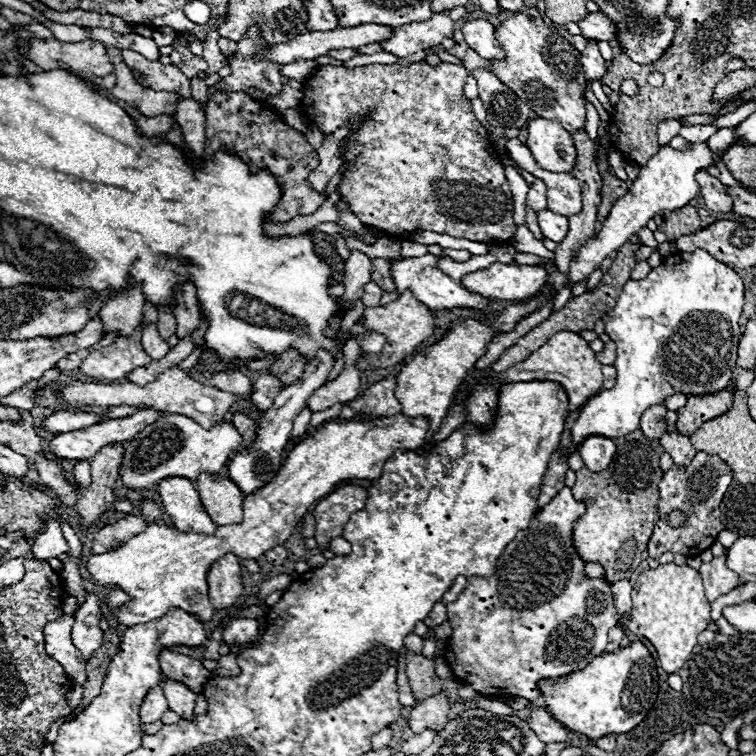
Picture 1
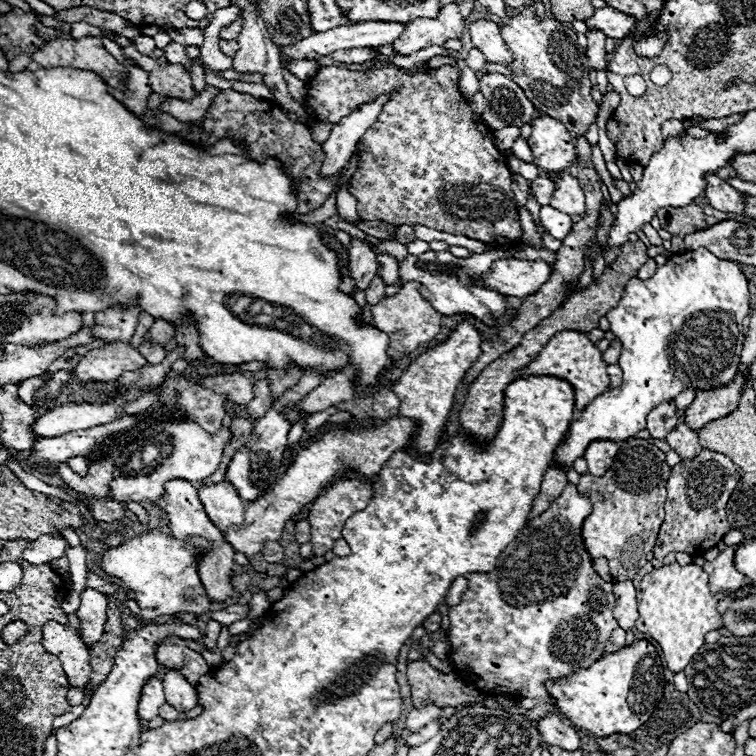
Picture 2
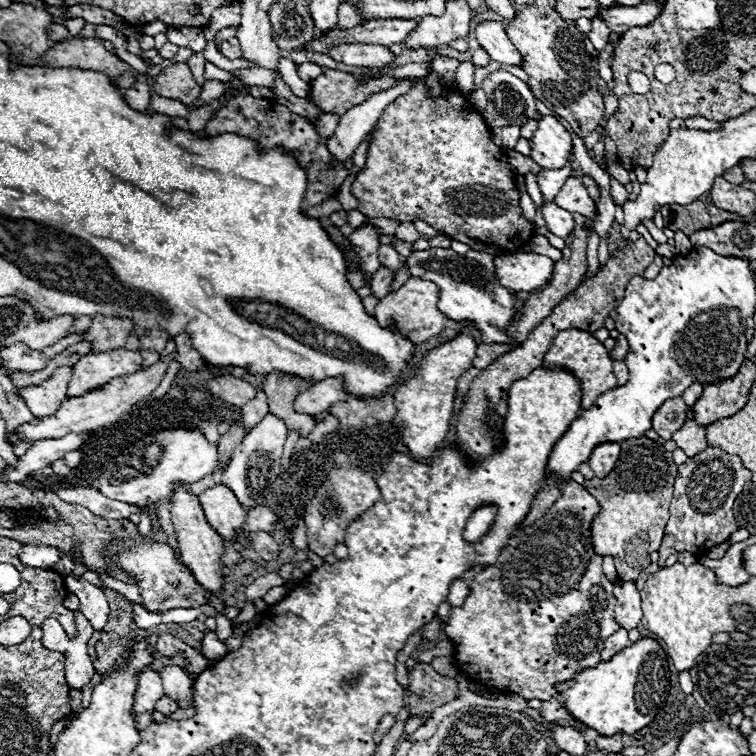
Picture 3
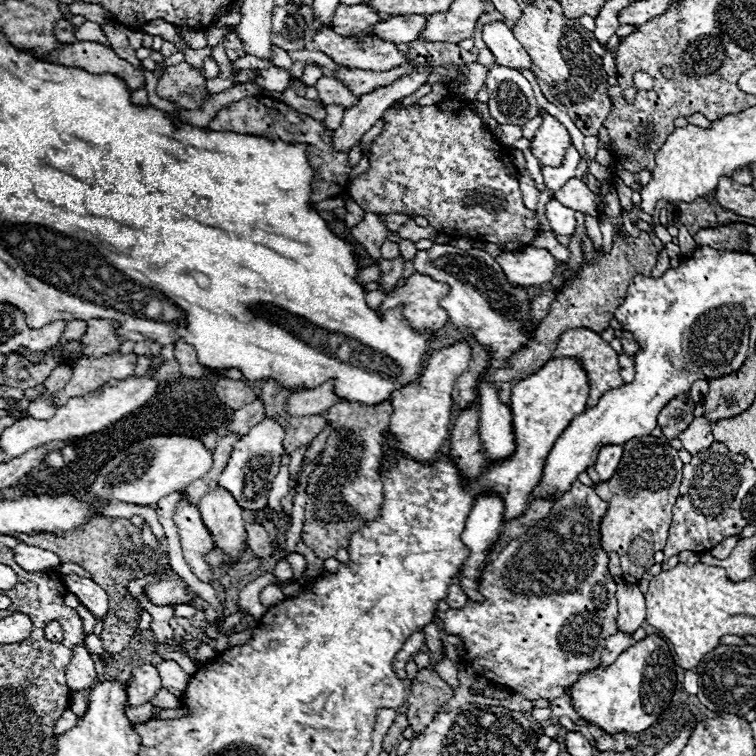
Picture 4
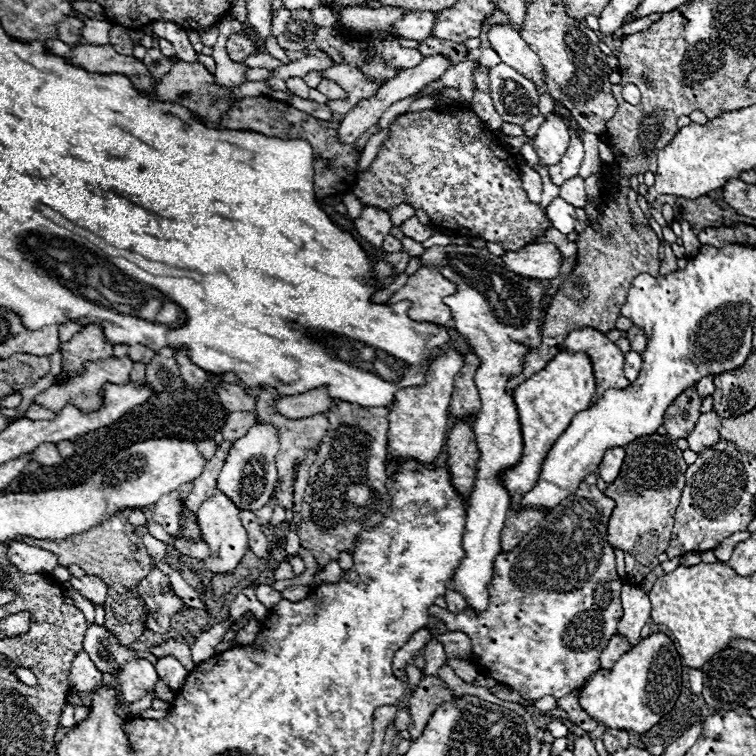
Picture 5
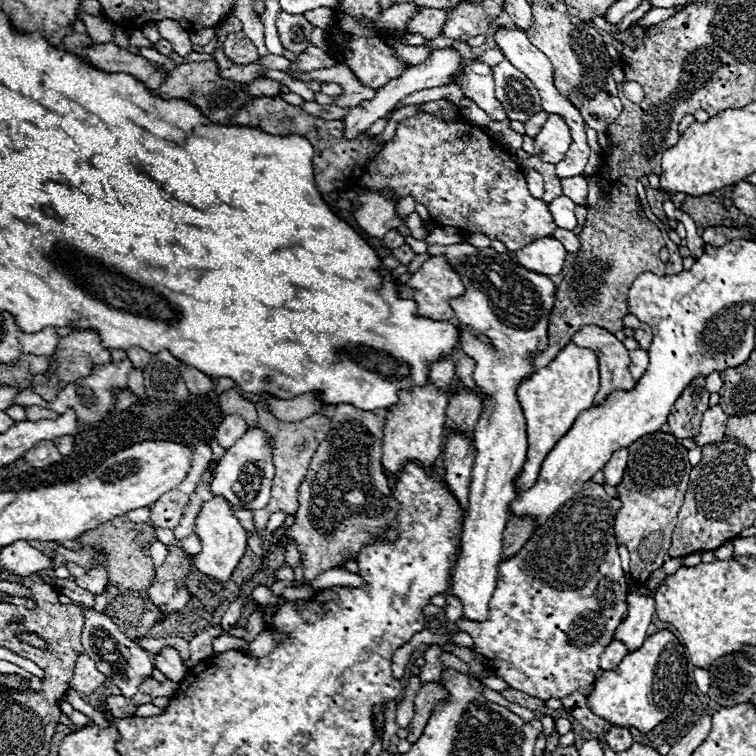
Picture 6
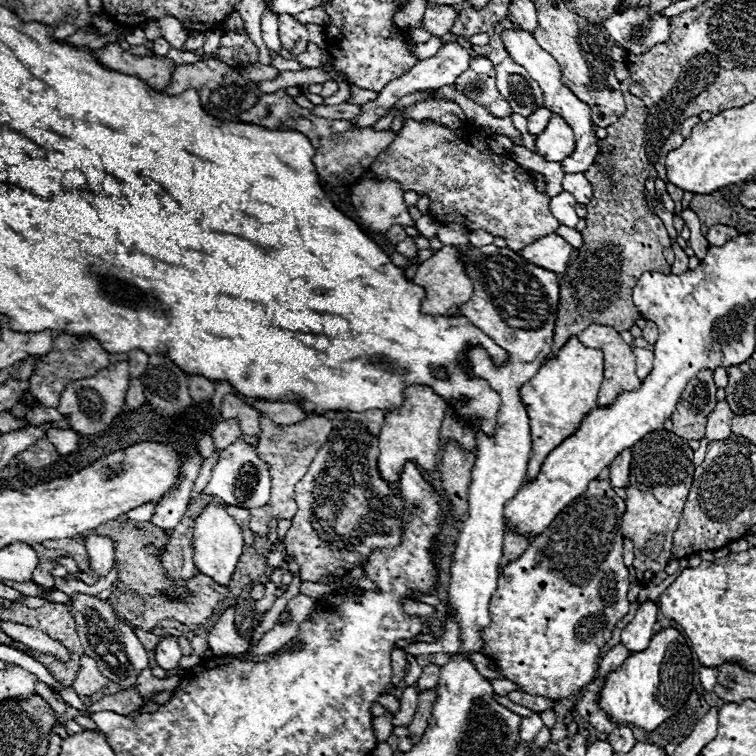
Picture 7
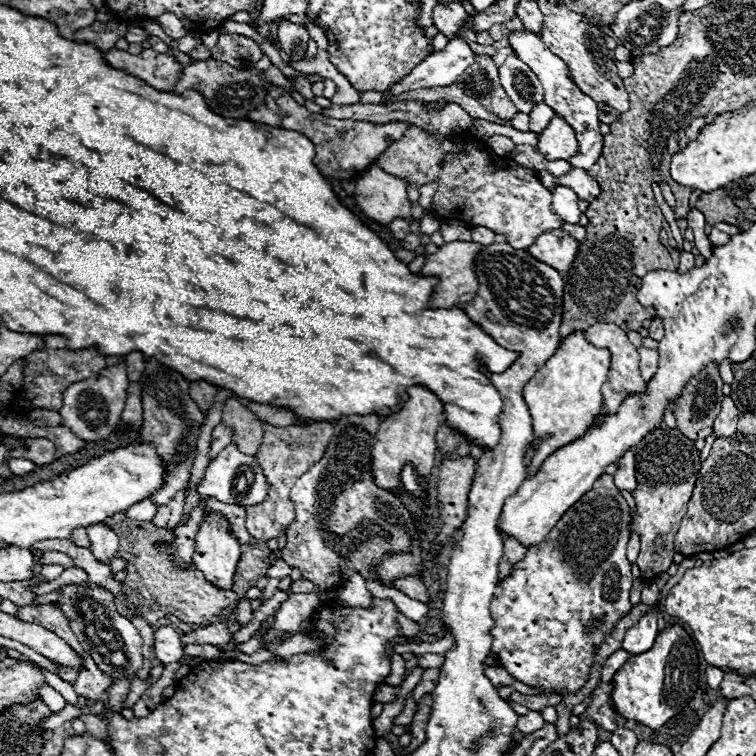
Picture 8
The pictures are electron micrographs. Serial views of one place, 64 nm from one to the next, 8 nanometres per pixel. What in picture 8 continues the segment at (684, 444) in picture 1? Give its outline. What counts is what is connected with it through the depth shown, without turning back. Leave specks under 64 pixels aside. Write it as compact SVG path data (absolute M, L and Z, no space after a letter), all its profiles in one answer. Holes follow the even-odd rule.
M726 396L722 400L722 410L720 414L714 418L714 428L712 434L716 436L734 436L736 434L736 422L738 422L738 410L734 406L734 402Z

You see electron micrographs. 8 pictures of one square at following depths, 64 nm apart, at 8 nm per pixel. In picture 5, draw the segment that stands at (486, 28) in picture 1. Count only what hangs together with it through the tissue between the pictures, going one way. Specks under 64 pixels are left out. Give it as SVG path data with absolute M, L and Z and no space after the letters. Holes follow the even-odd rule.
M494 24L488 30L488 42L504 64L516 68L518 72L522 72L526 78L530 78L536 84L540 92L540 114L550 114L556 102L546 92L544 72L542 72L538 56L528 48L528 44L524 44L518 30L506 24Z

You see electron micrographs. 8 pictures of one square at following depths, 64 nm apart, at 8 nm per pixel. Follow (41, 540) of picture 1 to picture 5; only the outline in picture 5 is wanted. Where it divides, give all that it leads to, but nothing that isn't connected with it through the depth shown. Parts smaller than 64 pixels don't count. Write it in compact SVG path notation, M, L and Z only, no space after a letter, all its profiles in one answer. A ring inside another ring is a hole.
M14 542L8 548L10 562L18 566L20 572L36 574L36 572L52 572L58 566L58 558L52 552L46 552L36 546L28 546L24 542Z

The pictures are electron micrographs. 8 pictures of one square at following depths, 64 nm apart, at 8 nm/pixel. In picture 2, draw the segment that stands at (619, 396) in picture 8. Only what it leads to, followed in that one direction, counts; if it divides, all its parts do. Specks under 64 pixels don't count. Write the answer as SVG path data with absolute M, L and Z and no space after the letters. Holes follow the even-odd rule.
M564 330L552 336L552 340L540 350L540 354L524 368L520 370L520 378L530 376L556 376L566 380L574 390L574 408L576 412L584 410L598 394L608 390L608 376L606 376L606 362L602 362L600 350L586 338L586 334L580 334L576 330Z

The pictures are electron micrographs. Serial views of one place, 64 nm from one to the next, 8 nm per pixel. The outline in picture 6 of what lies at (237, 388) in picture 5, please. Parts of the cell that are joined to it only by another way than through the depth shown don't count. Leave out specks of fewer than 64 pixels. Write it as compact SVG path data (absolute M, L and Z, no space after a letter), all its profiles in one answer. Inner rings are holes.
M234 388L220 394L220 408L222 408L224 414L240 414L250 428L258 426L258 416L256 416L254 402L242 398Z

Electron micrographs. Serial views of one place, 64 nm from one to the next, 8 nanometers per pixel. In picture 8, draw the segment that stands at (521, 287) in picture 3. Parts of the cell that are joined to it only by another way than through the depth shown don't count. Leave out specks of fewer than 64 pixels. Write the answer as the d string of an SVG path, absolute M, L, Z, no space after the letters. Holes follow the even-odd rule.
M558 230L558 232L546 232L538 236L538 240L528 248L528 252L536 260L558 270L560 274L566 274L578 252L578 246L580 244L574 238L568 238L562 230Z

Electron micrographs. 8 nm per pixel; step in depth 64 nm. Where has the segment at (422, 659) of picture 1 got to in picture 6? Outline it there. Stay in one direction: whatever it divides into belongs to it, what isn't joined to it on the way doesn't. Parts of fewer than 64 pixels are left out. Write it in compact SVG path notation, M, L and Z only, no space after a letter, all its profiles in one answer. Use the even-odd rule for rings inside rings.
M426 682L420 686L420 690L414 698L414 718L408 728L408 742L416 742L422 736L422 730L424 730L432 710L446 696L448 696L448 690L444 688L442 682Z

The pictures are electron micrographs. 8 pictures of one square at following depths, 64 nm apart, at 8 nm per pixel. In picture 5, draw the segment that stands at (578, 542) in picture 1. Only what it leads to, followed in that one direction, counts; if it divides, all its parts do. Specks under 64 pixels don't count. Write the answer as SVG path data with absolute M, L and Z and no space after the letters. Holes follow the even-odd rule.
M642 436L626 444L626 456L614 484L608 484L604 494L616 502L614 512L608 520L608 544L612 548L624 550L626 576L628 580L640 584L648 572L652 572L660 562L658 554L668 548L674 508L678 506L680 492L686 486L684 472L688 464L682 458L682 450L668 436Z

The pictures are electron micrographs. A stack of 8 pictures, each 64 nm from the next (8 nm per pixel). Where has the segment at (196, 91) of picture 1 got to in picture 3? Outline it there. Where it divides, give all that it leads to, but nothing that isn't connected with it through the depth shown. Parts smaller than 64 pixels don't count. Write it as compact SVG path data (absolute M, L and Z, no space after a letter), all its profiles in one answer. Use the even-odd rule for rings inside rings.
M196 52L196 54L188 60L188 64L190 64L190 70L192 70L194 80L202 86L202 84L206 82L206 78L204 78L204 64L206 64L206 60L204 60L202 52Z

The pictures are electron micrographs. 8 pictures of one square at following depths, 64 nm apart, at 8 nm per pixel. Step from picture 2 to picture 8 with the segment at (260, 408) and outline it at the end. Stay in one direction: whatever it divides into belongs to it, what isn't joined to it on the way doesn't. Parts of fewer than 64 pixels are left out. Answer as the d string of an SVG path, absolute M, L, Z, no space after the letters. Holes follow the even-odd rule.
M220 422L214 430L212 430L212 448L210 448L210 458L216 458L218 452L222 448L226 448L228 444L232 444L232 436L234 430L230 426L226 426L224 422Z

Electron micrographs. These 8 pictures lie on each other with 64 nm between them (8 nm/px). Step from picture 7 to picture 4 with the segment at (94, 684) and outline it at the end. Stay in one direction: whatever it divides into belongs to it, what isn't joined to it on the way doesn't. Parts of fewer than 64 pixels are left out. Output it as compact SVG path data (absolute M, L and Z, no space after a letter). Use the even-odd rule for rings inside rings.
M82 644L74 646L74 654L72 660L66 668L66 684L70 686L70 690L88 690L94 686L96 682L96 670L94 670L94 662Z

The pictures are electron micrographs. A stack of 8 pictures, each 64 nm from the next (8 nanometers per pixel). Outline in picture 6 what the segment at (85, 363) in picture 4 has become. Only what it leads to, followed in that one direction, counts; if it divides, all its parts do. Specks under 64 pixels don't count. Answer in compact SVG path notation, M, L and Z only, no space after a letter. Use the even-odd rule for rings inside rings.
M126 358L126 360L120 360L120 362L110 362L110 364L104 364L104 366L96 366L96 368L92 368L92 374L90 374L90 376L66 384L66 386L58 392L56 400L52 400L52 402L46 402L42 396L34 394L32 390L22 390L22 392L16 394L14 404L20 404L20 406L32 406L32 404L36 404L36 406L42 406L42 408L50 408L50 410L54 410L54 412L58 412L58 414L62 414L64 410L72 408L72 410L76 412L78 420L82 420L82 422L88 424L88 426L96 426L96 424L100 424L100 422L104 420L104 416L106 416L108 410L112 408L114 398L112 398L110 390L112 390L112 388L126 388L130 368L132 368L132 362L130 362L128 358Z

